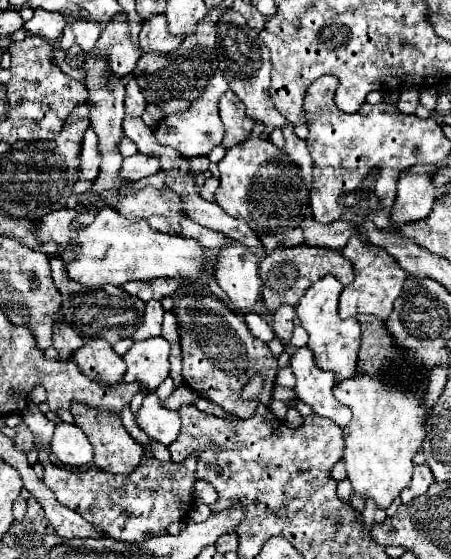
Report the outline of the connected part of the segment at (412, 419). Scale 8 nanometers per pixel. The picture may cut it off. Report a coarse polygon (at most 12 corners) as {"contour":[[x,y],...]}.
{"contour":[[353,376],[343,462],[383,510],[409,484],[425,388]]}

